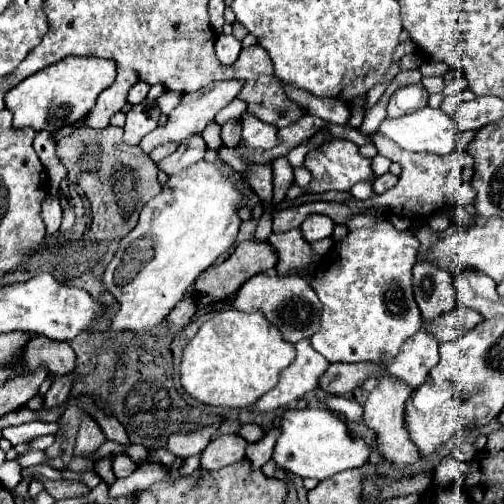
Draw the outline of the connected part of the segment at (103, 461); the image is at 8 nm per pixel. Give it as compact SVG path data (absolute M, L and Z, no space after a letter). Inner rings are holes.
M114 455L103 457L99 461L94 462L94 471L109 486L112 485L116 480L116 477L112 471L112 466L111 466L112 457L114 457Z

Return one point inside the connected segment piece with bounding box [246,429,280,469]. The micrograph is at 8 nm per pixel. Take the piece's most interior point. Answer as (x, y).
(259, 453)

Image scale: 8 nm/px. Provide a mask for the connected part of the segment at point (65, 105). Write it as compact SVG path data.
M66 57L48 69L30 75L22 85L16 85L6 93L6 109L12 111L12 127L32 127L34 131L58 131L84 119L94 107L98 95L112 85L116 77L116 65L110 59L98 57Z

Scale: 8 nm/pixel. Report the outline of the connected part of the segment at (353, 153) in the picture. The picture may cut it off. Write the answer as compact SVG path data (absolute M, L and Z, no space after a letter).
M330 139L324 141L320 147L312 149L306 155L306 169L312 175L312 183L310 183L310 191L312 193L324 193L324 191L348 191L354 183L358 181L366 181L372 177L372 169L370 169L370 159L362 157L358 151L358 145L346 139Z

